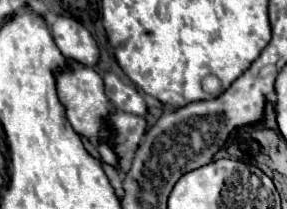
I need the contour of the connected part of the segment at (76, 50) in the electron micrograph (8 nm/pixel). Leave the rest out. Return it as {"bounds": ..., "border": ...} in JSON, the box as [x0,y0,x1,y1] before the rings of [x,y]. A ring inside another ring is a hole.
{"bounds":[51,17,99,67],"border":[[[59,17],[55,25],[51,25],[53,39],[59,47],[59,51],[73,61],[79,61],[81,65],[93,67],[99,61],[99,47],[91,33],[69,17]]]}

